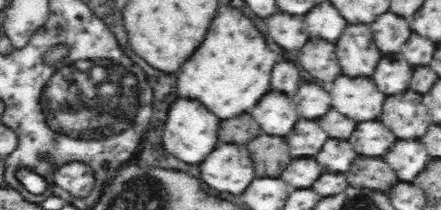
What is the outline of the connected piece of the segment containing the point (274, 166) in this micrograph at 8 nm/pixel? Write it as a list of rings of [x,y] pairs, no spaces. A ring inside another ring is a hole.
[[[266,133],[252,139],[248,143],[248,151],[254,159],[258,177],[278,177],[292,161],[286,141],[282,137],[272,137]]]

